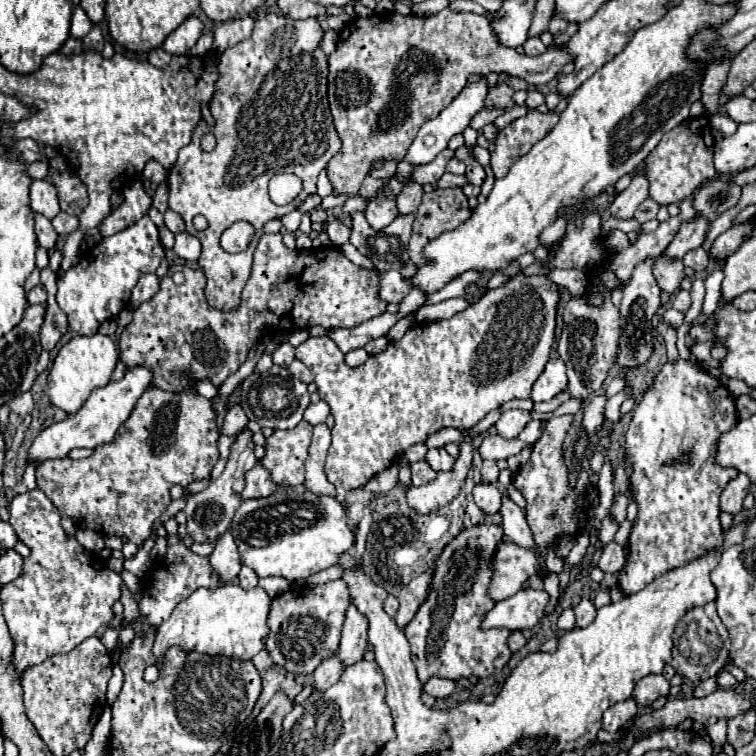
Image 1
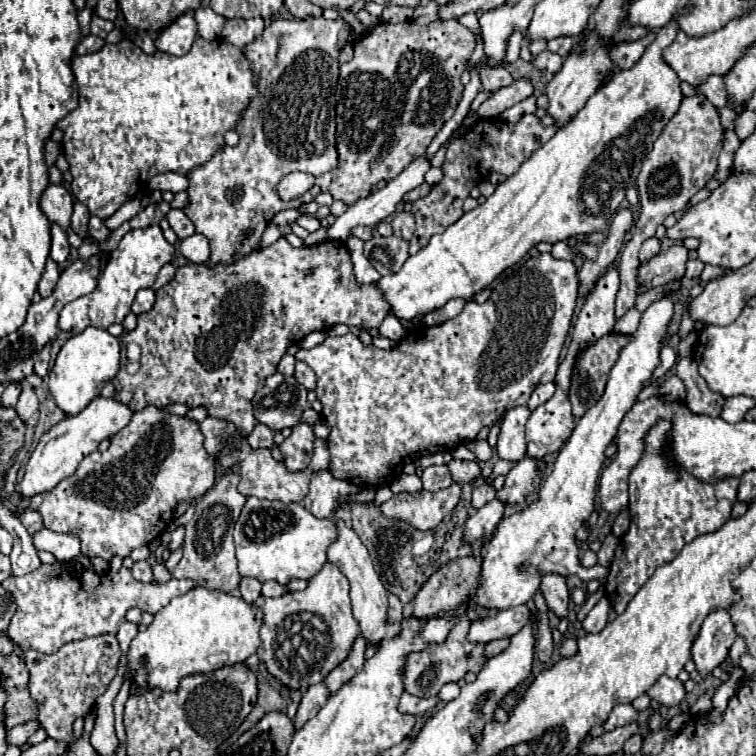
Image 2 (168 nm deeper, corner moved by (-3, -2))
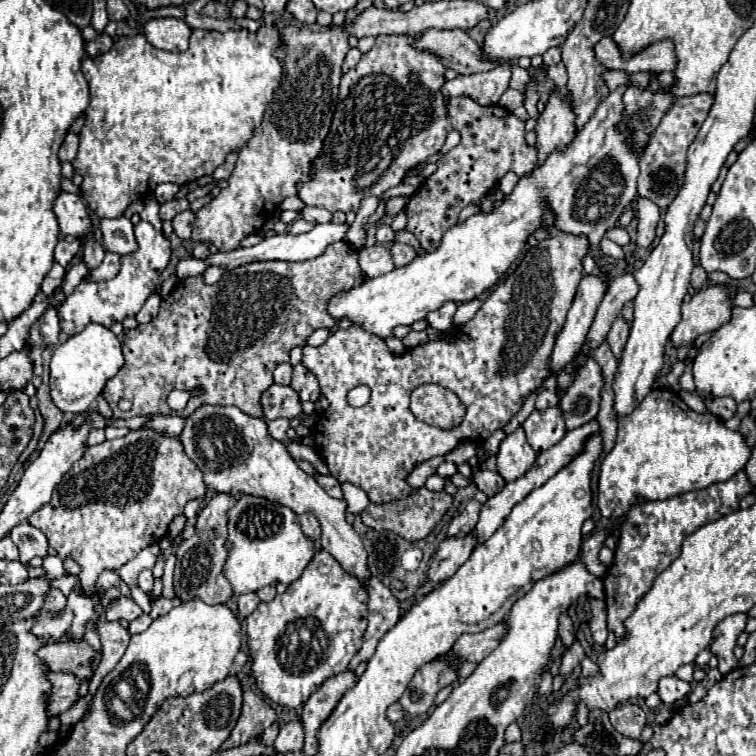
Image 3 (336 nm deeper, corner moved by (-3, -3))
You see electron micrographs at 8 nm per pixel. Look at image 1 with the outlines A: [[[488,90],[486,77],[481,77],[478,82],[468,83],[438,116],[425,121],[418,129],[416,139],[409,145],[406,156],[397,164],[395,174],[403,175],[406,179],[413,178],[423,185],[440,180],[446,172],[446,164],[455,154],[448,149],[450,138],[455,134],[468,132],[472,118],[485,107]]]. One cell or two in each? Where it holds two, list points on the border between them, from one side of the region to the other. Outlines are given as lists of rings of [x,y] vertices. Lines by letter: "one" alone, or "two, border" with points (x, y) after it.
A: two, border (447, 148), (440, 151), (428, 163), (417, 164), (412, 169), (412, 177)

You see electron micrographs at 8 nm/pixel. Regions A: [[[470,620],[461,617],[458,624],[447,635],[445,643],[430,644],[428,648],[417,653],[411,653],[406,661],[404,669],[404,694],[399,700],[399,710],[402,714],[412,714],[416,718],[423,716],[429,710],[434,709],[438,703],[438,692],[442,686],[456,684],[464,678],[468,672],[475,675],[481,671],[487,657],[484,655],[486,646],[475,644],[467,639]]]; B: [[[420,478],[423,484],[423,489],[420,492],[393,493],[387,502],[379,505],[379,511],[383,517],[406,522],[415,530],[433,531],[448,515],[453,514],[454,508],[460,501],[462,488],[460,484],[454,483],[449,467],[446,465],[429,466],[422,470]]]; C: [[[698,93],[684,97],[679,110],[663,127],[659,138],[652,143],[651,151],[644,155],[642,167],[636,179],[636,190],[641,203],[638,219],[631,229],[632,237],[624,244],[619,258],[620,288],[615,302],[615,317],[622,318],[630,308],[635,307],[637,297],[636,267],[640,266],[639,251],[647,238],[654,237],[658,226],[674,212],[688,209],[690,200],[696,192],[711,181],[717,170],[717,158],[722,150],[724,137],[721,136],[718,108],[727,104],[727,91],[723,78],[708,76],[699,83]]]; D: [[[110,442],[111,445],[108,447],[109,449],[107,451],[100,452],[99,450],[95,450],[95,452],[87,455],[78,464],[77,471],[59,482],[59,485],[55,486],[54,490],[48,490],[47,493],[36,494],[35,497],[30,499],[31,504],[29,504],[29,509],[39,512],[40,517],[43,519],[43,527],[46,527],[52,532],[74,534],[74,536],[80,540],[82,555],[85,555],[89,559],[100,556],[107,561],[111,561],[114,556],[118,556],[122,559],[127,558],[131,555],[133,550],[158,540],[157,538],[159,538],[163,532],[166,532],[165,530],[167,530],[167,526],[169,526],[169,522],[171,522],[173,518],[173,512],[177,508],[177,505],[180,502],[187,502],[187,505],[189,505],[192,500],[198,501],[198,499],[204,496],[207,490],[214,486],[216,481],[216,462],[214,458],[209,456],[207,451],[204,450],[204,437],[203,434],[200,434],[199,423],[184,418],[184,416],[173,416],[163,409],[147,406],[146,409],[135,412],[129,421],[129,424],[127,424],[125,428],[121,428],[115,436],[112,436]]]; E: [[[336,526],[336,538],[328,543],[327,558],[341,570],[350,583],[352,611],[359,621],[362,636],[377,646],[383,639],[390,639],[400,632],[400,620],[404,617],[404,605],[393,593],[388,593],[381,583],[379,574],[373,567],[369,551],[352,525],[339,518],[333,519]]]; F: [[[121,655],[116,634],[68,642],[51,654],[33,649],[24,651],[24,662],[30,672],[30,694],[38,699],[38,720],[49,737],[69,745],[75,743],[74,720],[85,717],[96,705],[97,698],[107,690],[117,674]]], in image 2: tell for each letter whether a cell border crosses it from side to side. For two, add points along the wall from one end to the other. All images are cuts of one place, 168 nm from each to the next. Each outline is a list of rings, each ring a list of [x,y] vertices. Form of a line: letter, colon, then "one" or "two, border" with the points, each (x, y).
A: two, border (404, 692), (407, 691), (418, 697), (437, 695)
B: two, border (453, 483), (432, 492), (430, 490), (423, 490)
C: two, border (698, 93), (705, 96), (717, 108)
D: one
E: two, border (388, 593), (386, 620), (399, 623)
F: one

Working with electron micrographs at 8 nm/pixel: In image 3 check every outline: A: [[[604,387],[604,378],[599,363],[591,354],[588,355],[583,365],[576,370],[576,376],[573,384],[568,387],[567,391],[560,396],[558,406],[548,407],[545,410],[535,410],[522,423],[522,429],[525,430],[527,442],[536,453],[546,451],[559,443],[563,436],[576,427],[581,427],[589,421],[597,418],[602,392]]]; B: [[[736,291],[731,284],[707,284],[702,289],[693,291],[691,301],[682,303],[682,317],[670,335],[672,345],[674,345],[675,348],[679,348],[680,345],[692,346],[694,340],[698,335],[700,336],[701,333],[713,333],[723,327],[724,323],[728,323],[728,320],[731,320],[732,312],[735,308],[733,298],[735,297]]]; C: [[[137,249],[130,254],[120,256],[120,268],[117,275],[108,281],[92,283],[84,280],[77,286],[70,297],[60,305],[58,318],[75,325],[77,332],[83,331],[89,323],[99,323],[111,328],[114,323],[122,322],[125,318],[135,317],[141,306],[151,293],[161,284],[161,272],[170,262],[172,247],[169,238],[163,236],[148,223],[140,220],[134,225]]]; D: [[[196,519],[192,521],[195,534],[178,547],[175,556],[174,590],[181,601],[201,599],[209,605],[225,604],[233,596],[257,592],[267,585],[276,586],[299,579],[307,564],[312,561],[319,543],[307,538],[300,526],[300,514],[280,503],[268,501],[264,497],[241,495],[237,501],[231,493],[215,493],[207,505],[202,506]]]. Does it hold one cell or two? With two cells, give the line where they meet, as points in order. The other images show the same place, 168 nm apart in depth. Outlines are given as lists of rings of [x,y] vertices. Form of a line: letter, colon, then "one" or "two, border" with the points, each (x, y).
A: two, border (558, 405), (563, 418), (569, 430)
B: one
C: one
D: two, border (236, 500), (227, 512), (227, 555), (223, 564), (223, 574), (234, 594)

